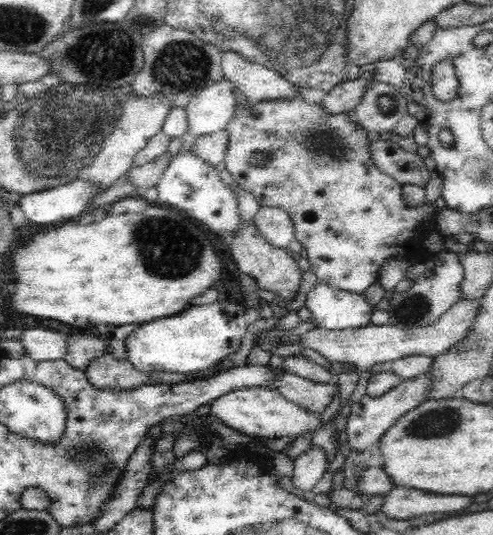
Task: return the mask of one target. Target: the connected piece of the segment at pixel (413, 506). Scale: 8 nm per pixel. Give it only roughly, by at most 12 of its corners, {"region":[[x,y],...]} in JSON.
{"region":[[396,486],[382,511],[393,519],[469,507],[465,495],[427,495]]}

